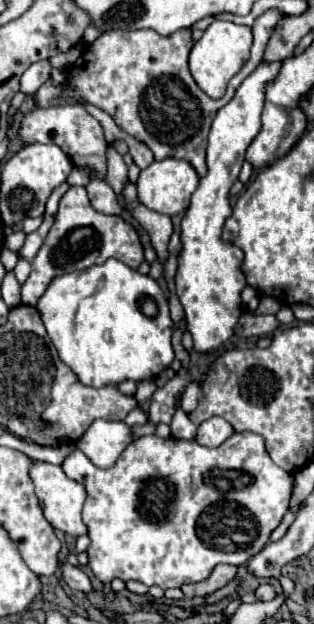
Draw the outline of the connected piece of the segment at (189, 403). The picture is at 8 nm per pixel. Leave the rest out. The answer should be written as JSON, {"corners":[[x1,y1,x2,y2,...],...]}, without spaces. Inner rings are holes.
{"corners":[[191,382,189,388,185,390,183,400,181,400,181,408,183,408,187,414,191,414,191,410,195,410,197,400,199,400,199,390,201,390,201,388,199,388,195,382]]}

